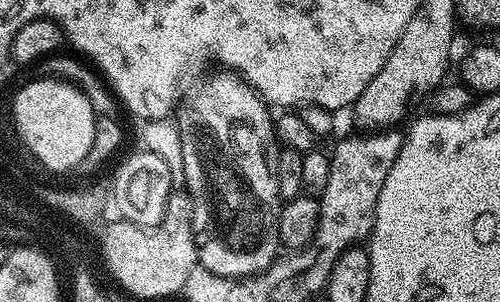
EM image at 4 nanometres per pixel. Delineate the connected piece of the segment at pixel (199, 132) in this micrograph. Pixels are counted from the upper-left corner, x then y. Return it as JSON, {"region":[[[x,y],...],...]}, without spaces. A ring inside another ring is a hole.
{"region":[[[233,74],[223,75],[227,76],[217,77],[207,88],[207,96],[215,104],[195,104],[191,109],[178,109],[177,131],[183,151],[183,180],[187,183],[184,185],[195,203],[193,223],[198,229],[198,267],[238,280],[266,272],[280,255],[278,226],[281,201],[273,152],[271,156],[271,144],[276,143],[272,113],[245,80]]]}

